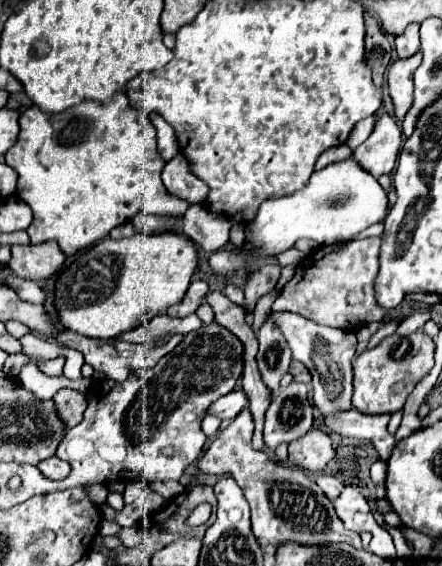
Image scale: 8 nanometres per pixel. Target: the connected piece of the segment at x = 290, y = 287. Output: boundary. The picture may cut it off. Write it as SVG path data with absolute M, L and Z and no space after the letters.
M366 237L334 247L318 247L296 267L296 275L288 285L284 285L278 299L274 301L274 311L292 311L320 325L340 327L348 331L356 331L372 321L394 317L406 305L406 299L392 311L378 307L378 301L374 299L374 279L378 277L380 245L380 237Z

